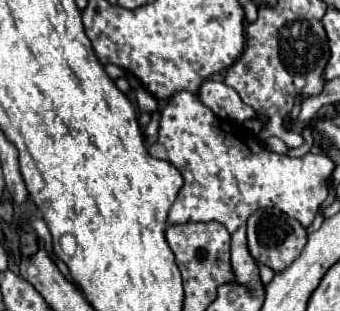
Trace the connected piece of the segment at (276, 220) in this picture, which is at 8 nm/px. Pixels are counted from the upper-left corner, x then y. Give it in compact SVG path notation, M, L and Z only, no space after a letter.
M259 209L255 211L249 221L247 221L247 243L249 243L249 253L255 261L267 265L271 271L279 273L287 269L303 251L307 243L307 229L297 221L285 215L279 209Z

